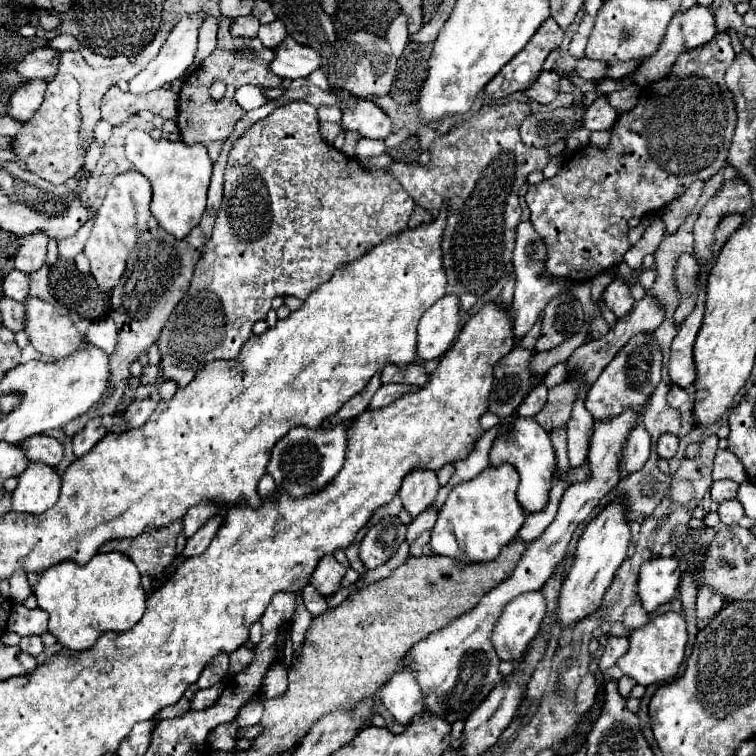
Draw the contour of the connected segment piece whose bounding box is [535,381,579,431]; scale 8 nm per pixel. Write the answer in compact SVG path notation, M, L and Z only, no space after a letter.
M565 381L561 385L549 389L549 399L547 399L545 409L539 415L535 415L537 423L545 431L553 431L553 429L565 425L571 417L571 409L577 399L577 393L579 393L577 381Z

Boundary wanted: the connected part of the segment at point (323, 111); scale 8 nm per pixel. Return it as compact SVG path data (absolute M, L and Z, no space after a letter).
M321 107L319 109L319 119L321 121L333 121L333 123L341 125L341 117L343 117L343 111L339 107Z

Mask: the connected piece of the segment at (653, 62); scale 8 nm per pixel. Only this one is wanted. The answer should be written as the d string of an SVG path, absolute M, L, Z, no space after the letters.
M695 5L695 7L691 7L689 11L685 11L685 13L677 13L677 15L671 19L671 23L669 23L669 27L667 27L667 33L665 33L665 37L663 37L659 49L655 51L655 55L643 59L643 61L637 65L637 69L631 73L631 75L633 75L633 83L645 87L645 85L649 85L649 83L661 81L663 77L669 75L671 67L675 65L677 57L679 57L683 51L691 51L691 49L695 49L695 47L701 47L701 45L709 43L709 41L715 37L715 33L717 33L717 29L715 29L715 19L713 19L713 13L711 13L709 7L699 7L699 5Z

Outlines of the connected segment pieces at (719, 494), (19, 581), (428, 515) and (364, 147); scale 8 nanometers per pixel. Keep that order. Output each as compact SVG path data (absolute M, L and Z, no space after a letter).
M713 481L711 499L715 503L723 503L723 501L735 499L737 497L737 489L739 489L739 485L735 485L735 481Z
M15 573L15 577L11 577L9 583L11 583L11 599L15 603L23 603L23 599L31 595L31 585L25 573Z
M429 507L429 509L423 511L419 517L415 517L415 519L411 521L411 525L407 527L407 543L411 545L423 531L433 529L435 521L437 521L437 513L435 513L433 507Z
M361 139L357 143L357 157L377 157L385 151L385 145L381 141L373 139Z

